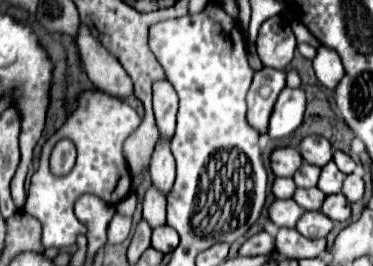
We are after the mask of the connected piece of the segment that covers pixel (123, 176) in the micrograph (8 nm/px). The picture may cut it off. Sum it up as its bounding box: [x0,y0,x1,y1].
[24,90,140,250]

